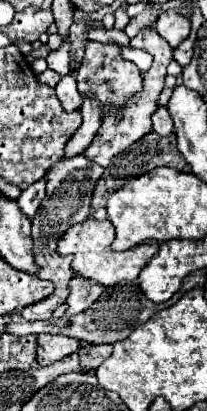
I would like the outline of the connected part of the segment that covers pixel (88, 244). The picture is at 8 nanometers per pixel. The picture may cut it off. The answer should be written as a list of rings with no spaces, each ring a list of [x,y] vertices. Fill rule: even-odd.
[[[87,217],[83,223],[77,223],[73,227],[69,227],[63,237],[57,241],[57,253],[61,255],[73,255],[73,263],[71,269],[75,275],[85,277],[85,279],[93,279],[97,283],[101,283],[103,287],[113,287],[119,281],[133,281],[137,279],[139,271],[147,265],[147,261],[157,253],[159,243],[151,241],[151,243],[141,243],[133,249],[127,249],[125,253],[115,253],[111,249],[111,243],[115,239],[115,229],[111,225],[111,221],[97,221],[93,217]]]

